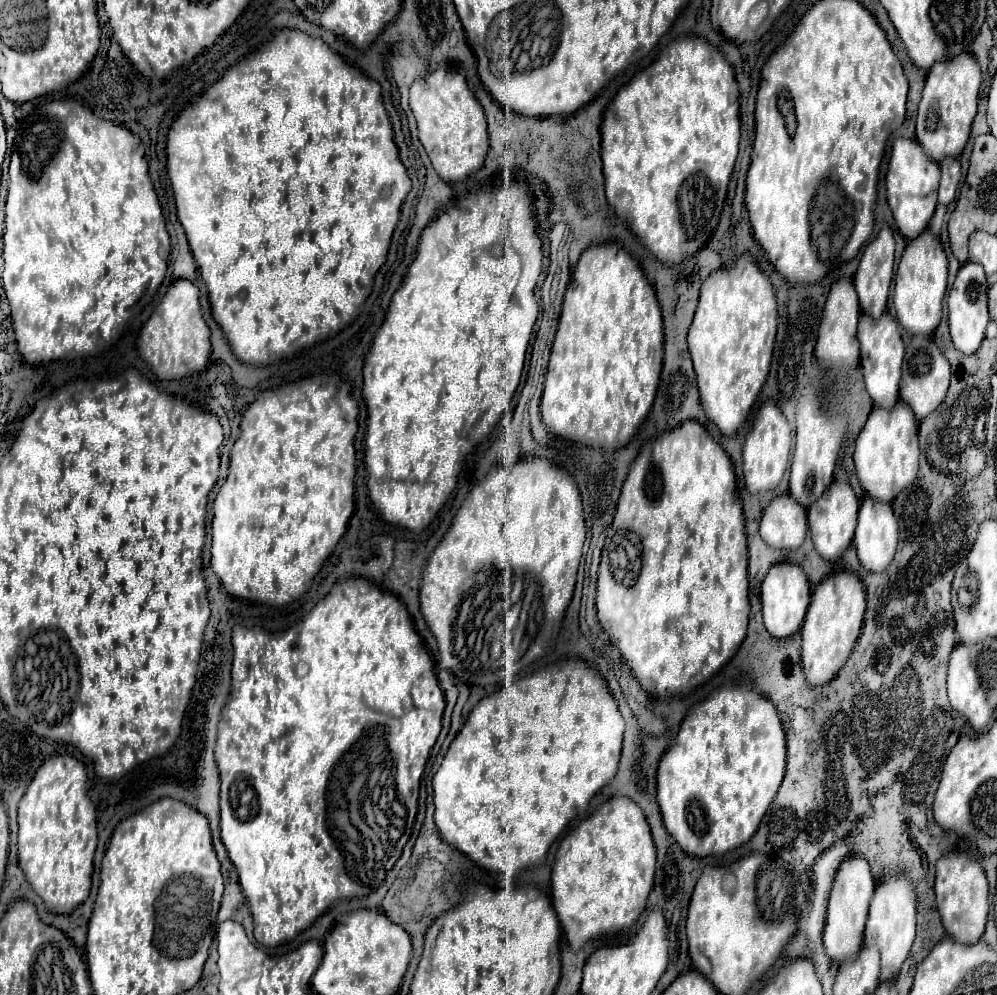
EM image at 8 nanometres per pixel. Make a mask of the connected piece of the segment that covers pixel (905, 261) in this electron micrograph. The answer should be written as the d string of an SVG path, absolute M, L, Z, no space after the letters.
M927 228L905 246L895 274L895 310L899 324L909 334L933 334L941 320L941 300L947 290L947 256L939 238Z

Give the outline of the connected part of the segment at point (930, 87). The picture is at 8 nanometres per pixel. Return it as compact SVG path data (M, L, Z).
M963 52L951 60L935 62L925 80L923 98L917 112L917 140L925 148L931 160L943 160L947 156L959 156L971 132L971 122L977 114L977 96L981 86L981 70L973 54Z

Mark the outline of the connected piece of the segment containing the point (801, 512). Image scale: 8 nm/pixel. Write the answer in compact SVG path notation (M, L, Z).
M789 494L773 498L761 516L759 532L771 548L797 550L807 534L805 508Z

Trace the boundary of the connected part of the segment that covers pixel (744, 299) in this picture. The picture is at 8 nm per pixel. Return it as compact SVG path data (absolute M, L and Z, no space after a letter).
M745 252L731 268L719 268L701 286L687 344L693 360L703 410L717 428L731 436L745 422L769 374L777 332L777 302L769 278Z

